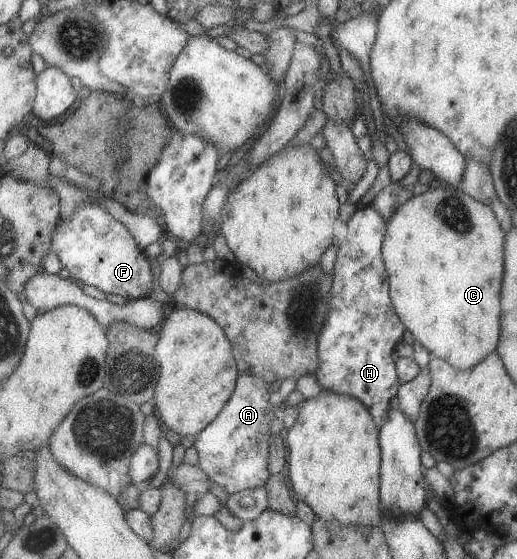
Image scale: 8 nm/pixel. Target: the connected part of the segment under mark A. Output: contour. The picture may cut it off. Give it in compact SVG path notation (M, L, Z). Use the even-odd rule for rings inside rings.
M238 372L236 387L229 402L205 430L196 434L194 447L199 456L198 465L212 482L229 494L263 487L271 476L268 462L271 420L281 415L281 409L269 401L268 390L272 385L259 376Z

